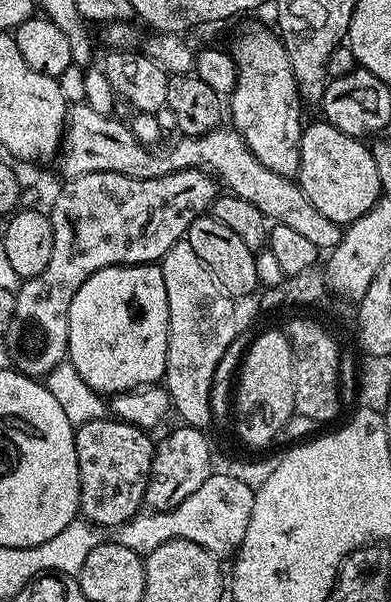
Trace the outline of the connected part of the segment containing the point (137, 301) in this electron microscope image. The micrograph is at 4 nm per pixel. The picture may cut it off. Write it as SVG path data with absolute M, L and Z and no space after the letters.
M110 266L93 272L69 304L67 358L98 394L114 396L158 383L166 372L169 304L160 267Z

